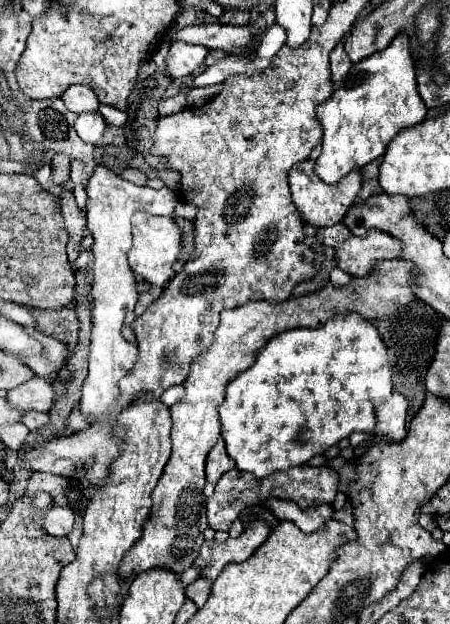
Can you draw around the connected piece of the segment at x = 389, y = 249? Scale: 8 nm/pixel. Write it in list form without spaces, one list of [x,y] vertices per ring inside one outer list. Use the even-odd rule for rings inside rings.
[[[370,230],[368,236],[352,236],[336,248],[336,260],[342,270],[352,276],[368,276],[382,260],[402,256],[402,242],[380,230]]]

